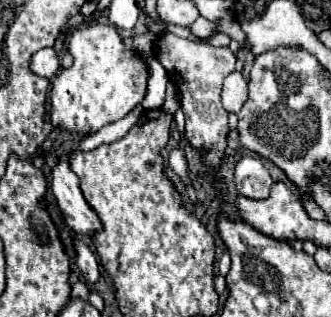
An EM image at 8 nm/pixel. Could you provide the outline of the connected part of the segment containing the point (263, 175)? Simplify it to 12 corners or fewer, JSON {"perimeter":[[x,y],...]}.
{"perimeter":[[258,158],[236,164],[238,194],[256,200],[270,196],[274,184]]}

